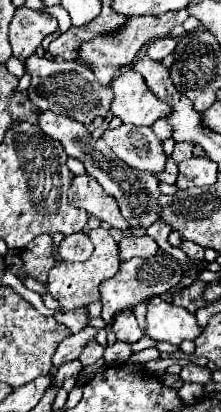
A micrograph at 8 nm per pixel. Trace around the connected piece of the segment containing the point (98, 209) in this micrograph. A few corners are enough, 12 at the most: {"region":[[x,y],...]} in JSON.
{"region":[[89,174],[73,178],[69,200],[107,226],[129,222]]}

